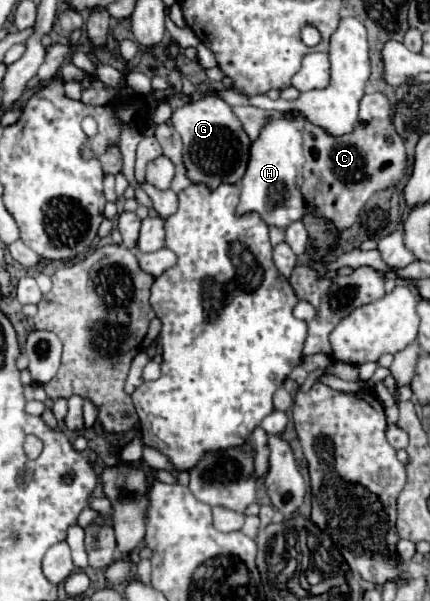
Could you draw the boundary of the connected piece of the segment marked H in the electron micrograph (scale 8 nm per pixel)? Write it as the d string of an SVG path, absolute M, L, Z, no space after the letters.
M289 114L285 118L269 118L267 126L259 132L259 138L251 142L251 158L247 164L247 174L241 182L241 200L237 214L259 212L269 226L287 228L291 222L301 220L301 168L303 168L303 114Z

